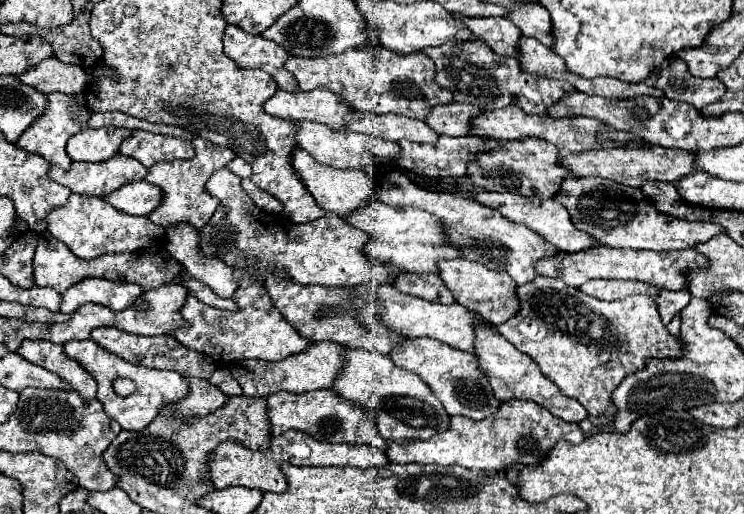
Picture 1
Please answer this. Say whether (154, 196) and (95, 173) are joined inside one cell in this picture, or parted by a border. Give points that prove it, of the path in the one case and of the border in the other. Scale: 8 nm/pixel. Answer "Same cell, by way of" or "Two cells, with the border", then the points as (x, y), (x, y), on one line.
Two cells, with the border (104, 197), (112, 194), (125, 184), (145, 179)

